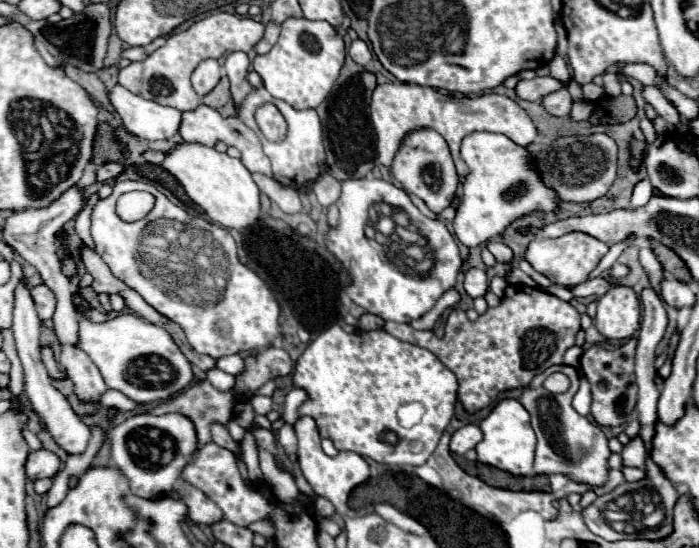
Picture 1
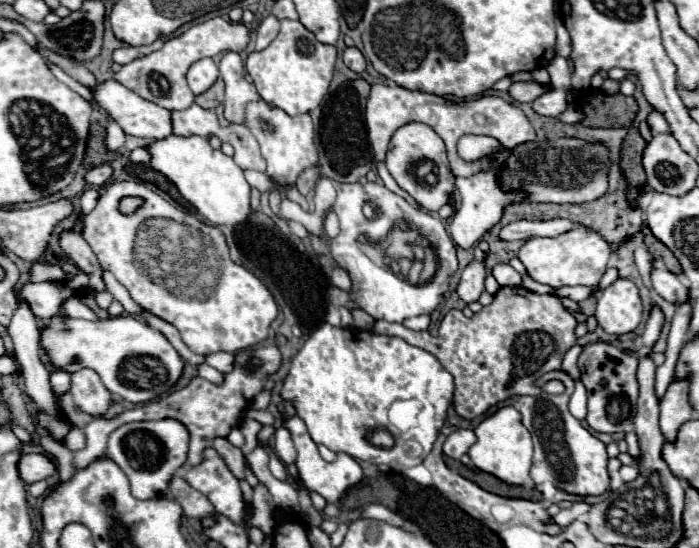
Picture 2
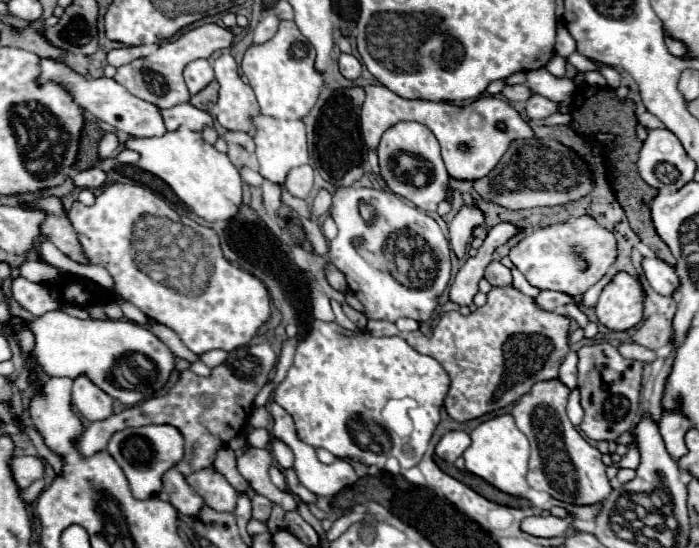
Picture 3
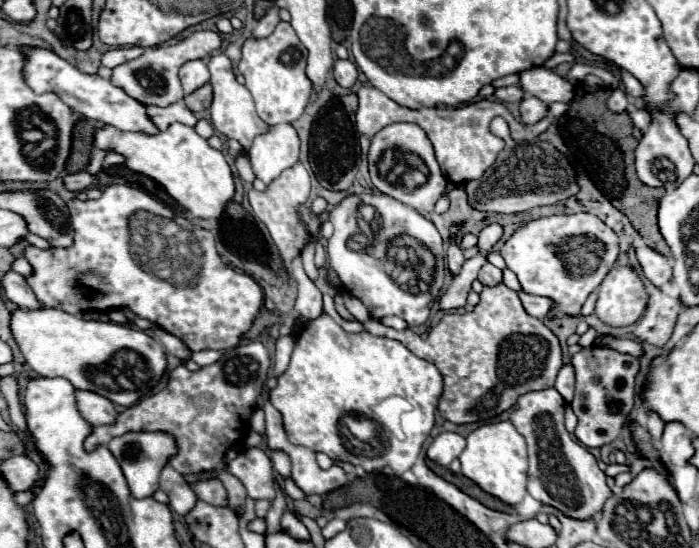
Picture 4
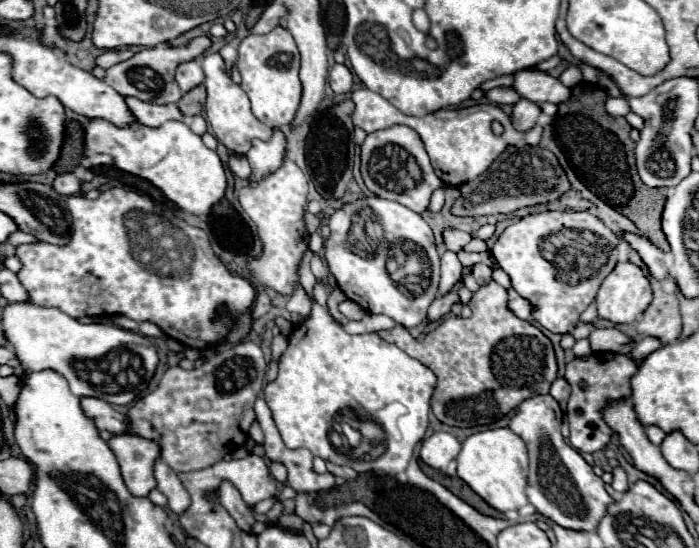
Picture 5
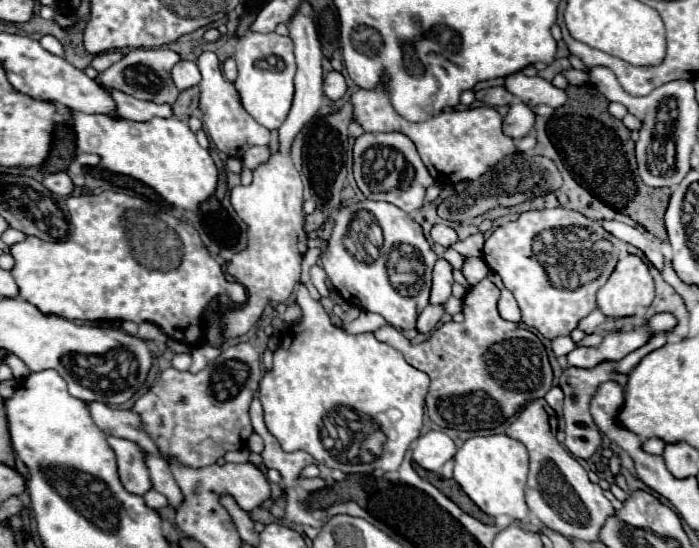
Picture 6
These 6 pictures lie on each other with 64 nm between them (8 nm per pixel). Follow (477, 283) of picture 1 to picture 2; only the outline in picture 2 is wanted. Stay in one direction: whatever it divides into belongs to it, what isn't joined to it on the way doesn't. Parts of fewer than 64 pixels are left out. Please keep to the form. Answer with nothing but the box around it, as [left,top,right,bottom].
[458,260,486,304]

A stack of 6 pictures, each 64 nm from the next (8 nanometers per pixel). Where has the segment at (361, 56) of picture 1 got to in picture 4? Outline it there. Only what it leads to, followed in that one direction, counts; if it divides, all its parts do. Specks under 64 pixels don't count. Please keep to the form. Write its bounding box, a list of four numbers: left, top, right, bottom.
[334,60,358,88]

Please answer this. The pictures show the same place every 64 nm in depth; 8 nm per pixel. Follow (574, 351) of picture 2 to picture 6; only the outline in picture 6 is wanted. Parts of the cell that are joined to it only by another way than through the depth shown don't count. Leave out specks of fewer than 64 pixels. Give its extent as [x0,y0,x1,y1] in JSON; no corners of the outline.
[544,386,564,416]

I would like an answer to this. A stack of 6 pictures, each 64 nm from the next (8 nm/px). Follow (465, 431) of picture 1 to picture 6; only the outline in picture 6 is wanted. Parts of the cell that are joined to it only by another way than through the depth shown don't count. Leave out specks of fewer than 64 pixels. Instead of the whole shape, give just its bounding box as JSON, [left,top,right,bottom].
[412,430,456,472]

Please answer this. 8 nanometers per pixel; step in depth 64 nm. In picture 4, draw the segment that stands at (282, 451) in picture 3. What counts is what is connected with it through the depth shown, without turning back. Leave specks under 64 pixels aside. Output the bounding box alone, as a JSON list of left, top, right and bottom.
[270,452,290,478]

